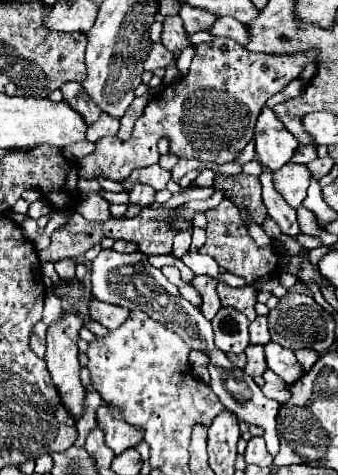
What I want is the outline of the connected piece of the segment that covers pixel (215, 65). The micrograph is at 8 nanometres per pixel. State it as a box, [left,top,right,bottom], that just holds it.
[79,38,317,182]

